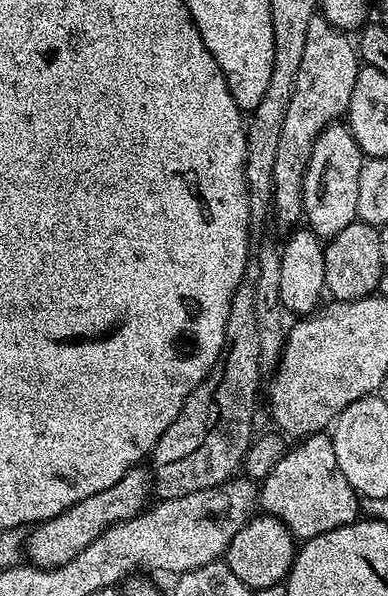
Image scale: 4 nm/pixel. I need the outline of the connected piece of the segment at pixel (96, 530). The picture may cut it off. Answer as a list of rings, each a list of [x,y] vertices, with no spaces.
[[[142,465],[133,467],[131,471],[124,473],[124,477],[120,477],[120,481],[116,481],[116,485],[108,485],[108,489],[92,493],[92,497],[76,501],[76,505],[64,509],[64,513],[37,524],[31,530],[34,532],[25,536],[25,558],[33,566],[44,569],[68,565],[68,561],[72,561],[72,557],[80,557],[80,553],[84,553],[84,549],[88,549],[88,545],[92,545],[92,541],[100,537],[100,533],[147,510],[152,499],[152,475],[147,468],[146,471],[144,468]]]

